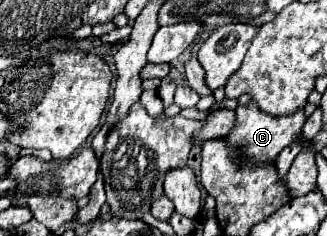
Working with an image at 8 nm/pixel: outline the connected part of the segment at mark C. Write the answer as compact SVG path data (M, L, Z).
M250 102L248 106L238 106L236 114L238 114L238 120L226 138L228 144L232 148L238 148L240 152L244 152L248 158L252 158L256 162L264 162L264 164L274 162L274 158L282 152L282 148L286 148L294 142L296 134L302 130L302 126L306 122L306 116L302 110L298 110L298 114L276 118L276 116L266 116L254 102Z

